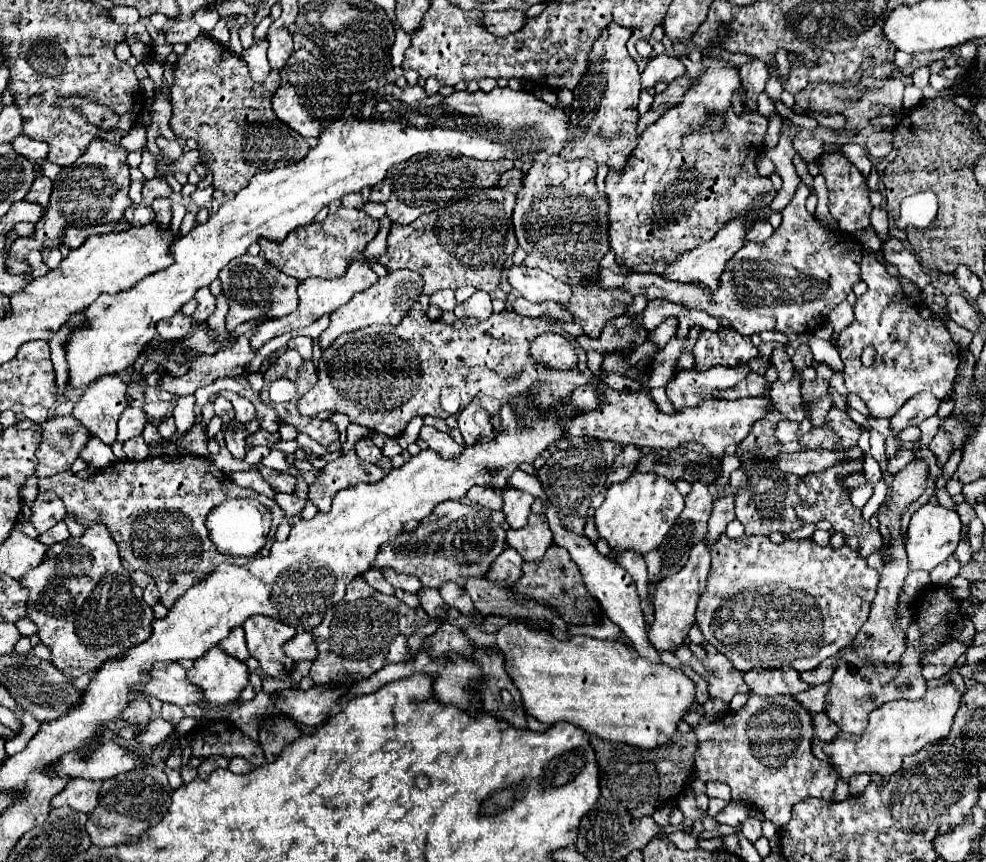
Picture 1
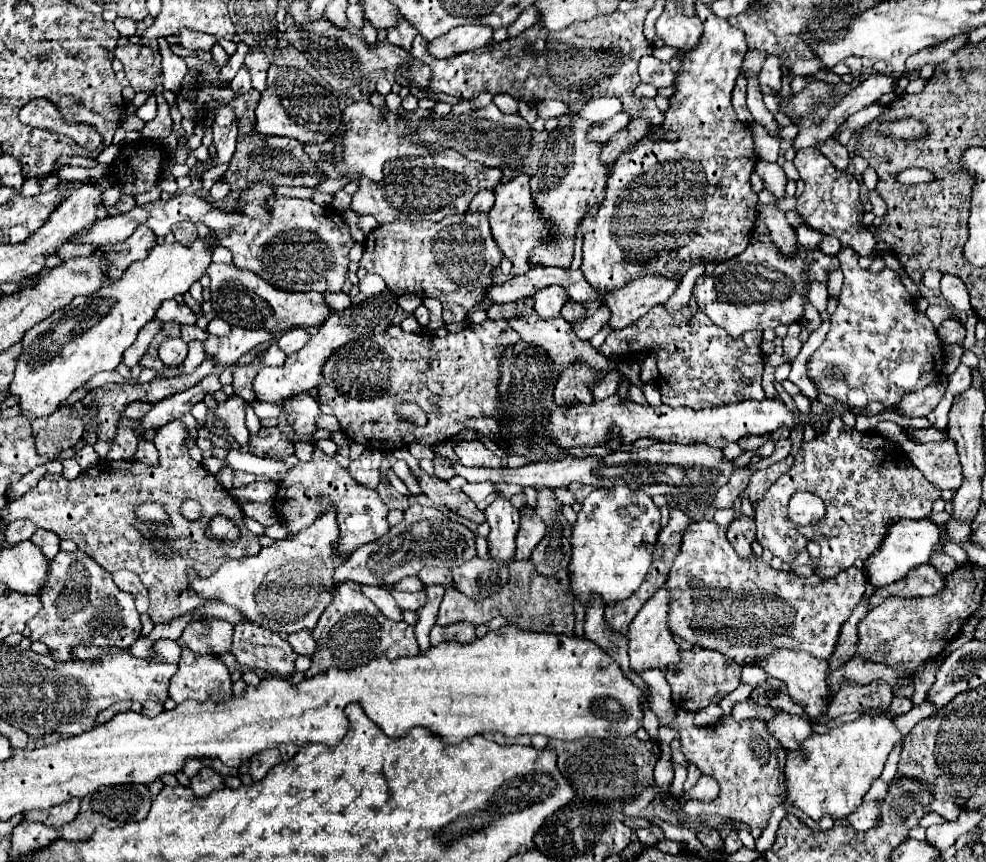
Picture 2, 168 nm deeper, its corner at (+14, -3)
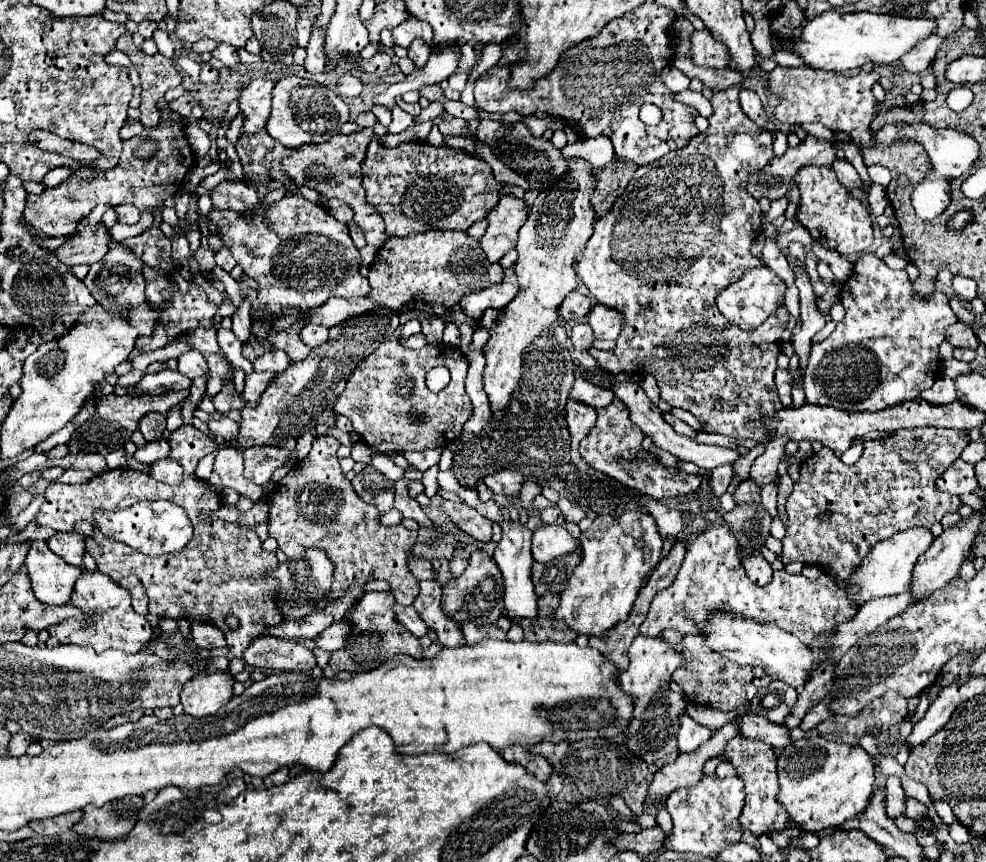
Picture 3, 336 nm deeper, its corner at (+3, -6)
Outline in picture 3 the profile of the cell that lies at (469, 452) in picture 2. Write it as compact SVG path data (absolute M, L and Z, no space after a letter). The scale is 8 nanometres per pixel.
M502 469L494 475L488 475L484 479L486 487L498 495L504 495L504 497L518 497L520 495L520 489L522 489L522 483L524 483L524 475L518 473L518 471L508 471L508 469Z

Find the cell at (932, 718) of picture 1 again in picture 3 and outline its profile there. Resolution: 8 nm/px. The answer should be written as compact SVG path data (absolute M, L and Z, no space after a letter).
M820 735L804 737L784 747L778 755L778 785L780 791L776 795L776 801L786 809L788 819L804 833L818 833L830 825L842 825L866 809L874 785L874 759L862 747L830 743Z

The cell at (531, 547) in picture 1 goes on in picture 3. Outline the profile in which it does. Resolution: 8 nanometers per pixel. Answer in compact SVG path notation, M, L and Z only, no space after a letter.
M542 525L532 535L532 555L534 561L552 561L556 557L568 555L580 547L580 541L574 539L560 525Z

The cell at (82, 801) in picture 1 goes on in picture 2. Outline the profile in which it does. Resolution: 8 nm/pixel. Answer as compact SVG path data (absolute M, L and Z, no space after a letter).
M73 798L65 804L57 804L49 810L33 810L33 812L25 812L25 820L35 820L35 822L43 822L47 826L53 828L61 828L67 822L71 822L79 812L79 798Z

